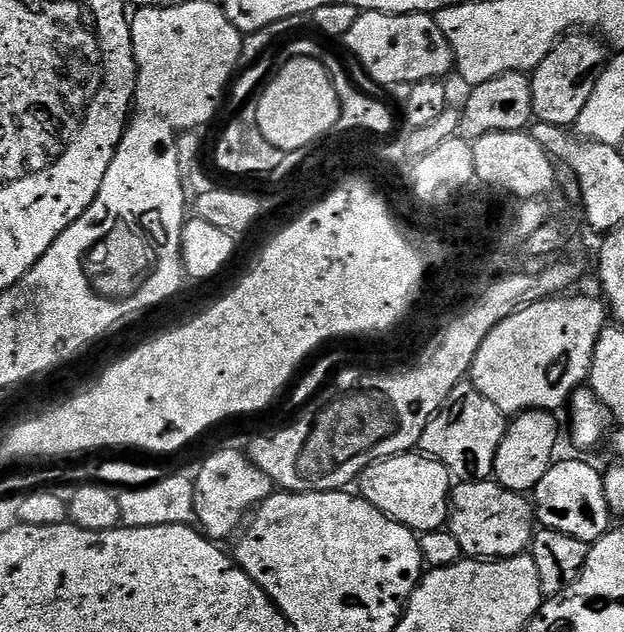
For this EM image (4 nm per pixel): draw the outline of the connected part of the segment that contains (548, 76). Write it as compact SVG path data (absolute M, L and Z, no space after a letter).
M578 30L563 36L550 51L548 58L544 58L544 62L540 62L540 66L534 69L529 77L533 119L540 124L551 124L564 129L577 125L581 111L592 95L590 86L578 88L578 80L584 79L585 76L593 77L607 60L607 45L597 35Z

